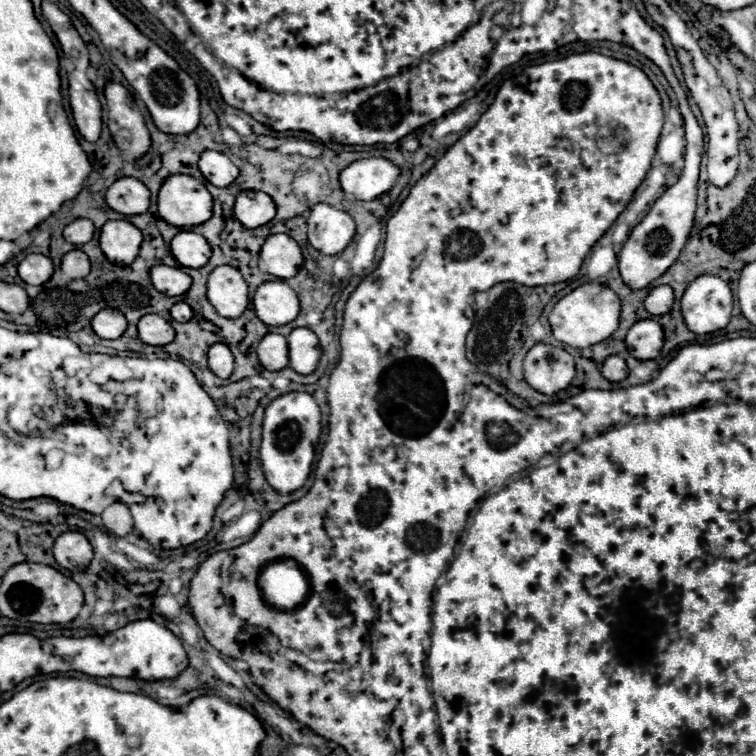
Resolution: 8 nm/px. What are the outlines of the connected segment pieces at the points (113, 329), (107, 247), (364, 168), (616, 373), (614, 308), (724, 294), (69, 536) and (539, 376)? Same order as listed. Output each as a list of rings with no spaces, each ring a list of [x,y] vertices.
[[[104,308],[100,310],[94,320],[92,320],[92,328],[94,332],[100,336],[100,338],[108,338],[108,340],[114,340],[114,338],[120,338],[126,330],[126,318],[120,310],[114,310],[114,308]]]
[[[110,220],[102,226],[100,248],[112,264],[128,266],[136,260],[142,244],[142,232],[128,220]]]
[[[364,158],[340,172],[340,184],[356,200],[374,200],[388,192],[400,176],[400,168],[386,158]]]
[[[610,356],[602,364],[602,374],[610,382],[622,382],[628,376],[628,366],[622,356]]]
[[[588,282],[576,290],[572,290],[562,300],[558,300],[552,314],[548,316],[548,320],[550,320],[556,340],[560,340],[562,344],[574,346],[574,348],[588,348],[588,346],[594,346],[602,340],[610,338],[618,330],[620,306],[622,306],[622,302],[612,288],[598,284],[598,282]]]
[[[698,276],[682,296],[682,314],[694,334],[708,334],[728,326],[732,316],[732,290],[718,276]]]
[[[64,532],[54,542],[56,562],[70,572],[86,570],[92,556],[94,556],[92,546],[82,532]]]
[[[536,344],[528,350],[524,358],[524,378],[526,382],[542,392],[542,394],[556,394],[574,378],[574,358],[558,346],[550,344]]]

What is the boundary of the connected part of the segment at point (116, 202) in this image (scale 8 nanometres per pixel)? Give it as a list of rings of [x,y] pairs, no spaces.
[[[120,178],[106,192],[106,204],[124,214],[144,214],[150,208],[150,190],[136,178]]]

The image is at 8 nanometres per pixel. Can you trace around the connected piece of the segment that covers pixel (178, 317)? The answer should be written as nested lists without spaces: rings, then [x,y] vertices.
[[[178,302],[178,304],[172,306],[170,314],[172,314],[172,318],[174,318],[176,322],[188,322],[188,320],[192,318],[192,308],[190,308],[186,302]]]

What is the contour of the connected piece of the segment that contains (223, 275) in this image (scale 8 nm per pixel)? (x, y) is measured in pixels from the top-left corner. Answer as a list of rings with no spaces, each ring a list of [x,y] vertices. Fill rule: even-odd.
[[[218,266],[208,278],[208,300],[224,318],[238,318],[248,306],[248,284],[234,266]]]

